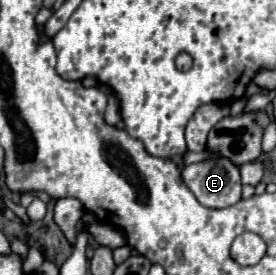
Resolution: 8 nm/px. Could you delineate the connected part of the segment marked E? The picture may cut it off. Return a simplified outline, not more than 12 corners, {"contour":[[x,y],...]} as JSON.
{"contour":[[212,157],[182,179],[204,207],[242,199],[240,167]]}

